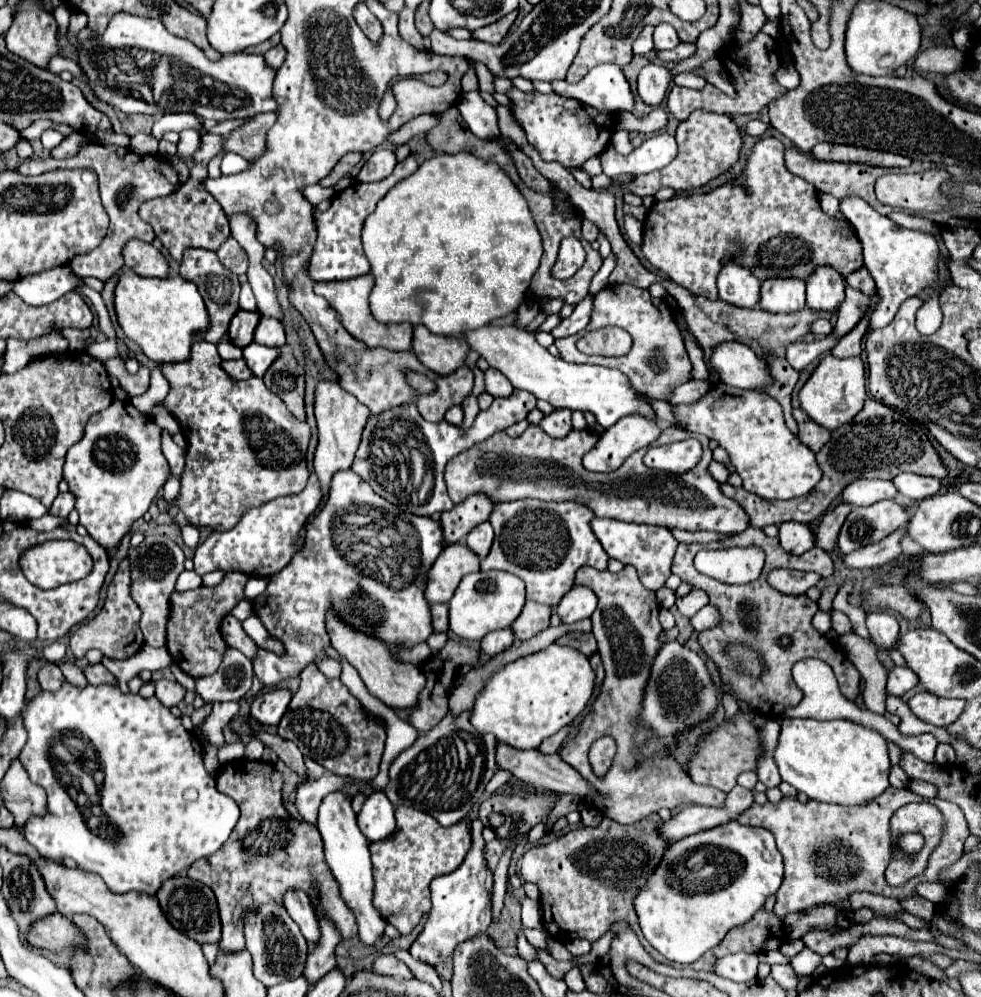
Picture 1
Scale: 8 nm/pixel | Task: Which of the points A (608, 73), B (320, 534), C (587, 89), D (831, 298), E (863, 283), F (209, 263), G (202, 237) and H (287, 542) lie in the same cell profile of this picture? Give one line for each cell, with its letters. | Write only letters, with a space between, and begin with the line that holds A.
A C
B
D
E
F
G
H

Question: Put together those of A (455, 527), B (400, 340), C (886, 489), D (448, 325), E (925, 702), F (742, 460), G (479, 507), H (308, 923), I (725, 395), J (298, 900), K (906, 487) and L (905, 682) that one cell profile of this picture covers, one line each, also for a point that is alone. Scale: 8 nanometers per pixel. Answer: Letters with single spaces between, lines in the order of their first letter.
A G
B
C
D
E
F I
H J
K
L

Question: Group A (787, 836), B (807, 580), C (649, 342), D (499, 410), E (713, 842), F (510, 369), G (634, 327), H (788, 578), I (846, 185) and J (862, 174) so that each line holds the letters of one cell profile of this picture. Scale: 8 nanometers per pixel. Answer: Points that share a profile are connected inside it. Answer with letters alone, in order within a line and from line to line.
A
B H
C G
D
E
F
I J

